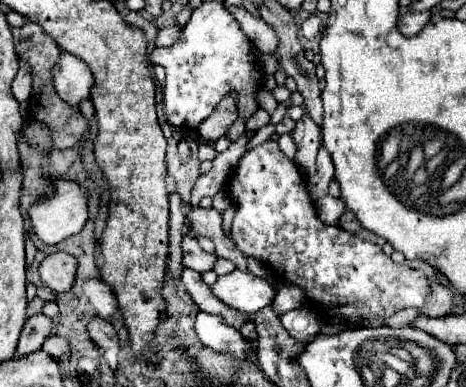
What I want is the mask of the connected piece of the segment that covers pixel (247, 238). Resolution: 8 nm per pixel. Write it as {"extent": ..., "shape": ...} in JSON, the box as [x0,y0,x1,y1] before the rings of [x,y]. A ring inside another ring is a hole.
{"extent":[227,141,431,329],"shape":[[[265,141],[243,153],[227,193],[235,207],[231,239],[237,249],[269,265],[287,283],[301,287],[323,317],[379,329],[385,319],[407,307],[425,307],[431,295],[425,273],[397,265],[381,247],[337,225],[325,225],[317,217],[305,177],[281,153],[277,141]]]}

